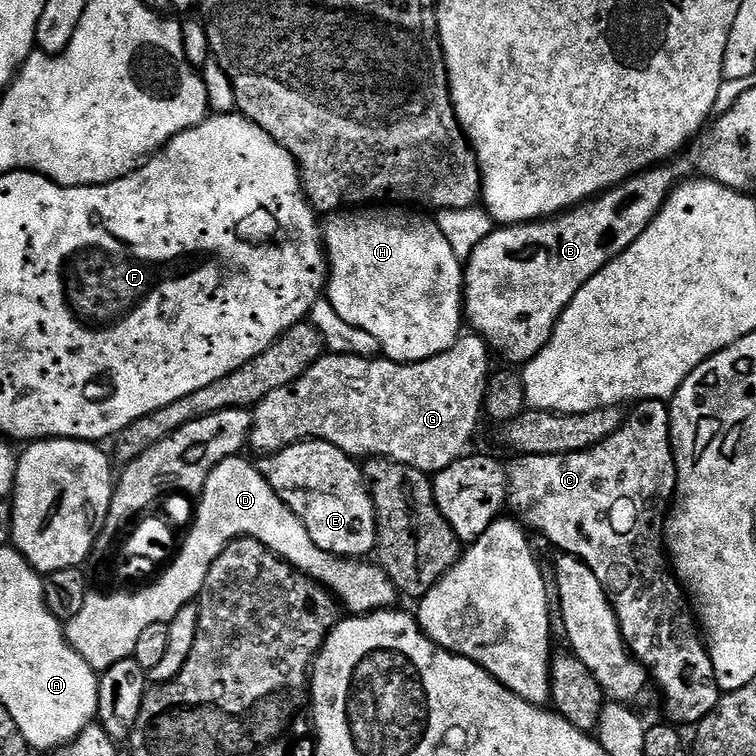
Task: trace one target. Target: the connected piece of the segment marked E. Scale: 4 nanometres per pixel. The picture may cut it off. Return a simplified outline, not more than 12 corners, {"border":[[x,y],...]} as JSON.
{"border":[[325,440],[260,473],[318,550],[368,558],[376,511],[361,465]]}

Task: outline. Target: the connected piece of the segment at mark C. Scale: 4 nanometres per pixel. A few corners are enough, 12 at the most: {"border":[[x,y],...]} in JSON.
{"border":[[669,405],[610,438],[431,477],[472,544],[509,504],[602,582],[667,719],[718,706],[670,567]]}

